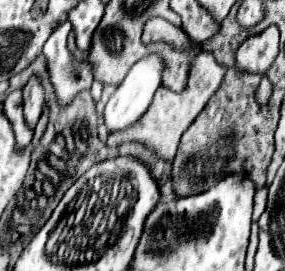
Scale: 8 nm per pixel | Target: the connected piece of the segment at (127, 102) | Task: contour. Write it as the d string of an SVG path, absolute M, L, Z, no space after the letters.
M159 54L137 60L105 106L105 124L109 130L123 130L143 116L161 86L163 70L165 60Z

